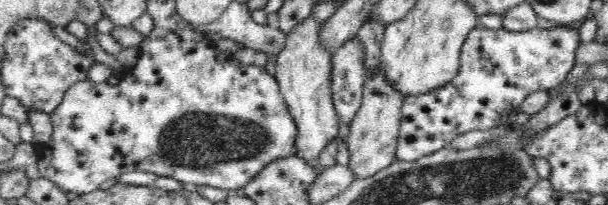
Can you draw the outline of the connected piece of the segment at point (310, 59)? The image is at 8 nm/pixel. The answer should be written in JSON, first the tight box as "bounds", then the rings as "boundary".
{"bounds":[276,16,339,167],"boundary":[[[309,16],[299,21],[286,35],[284,47],[276,56],[276,79],[298,128],[295,154],[303,161],[318,167],[318,156],[339,132],[339,115],[331,91],[332,54],[319,43],[321,23]]]}

